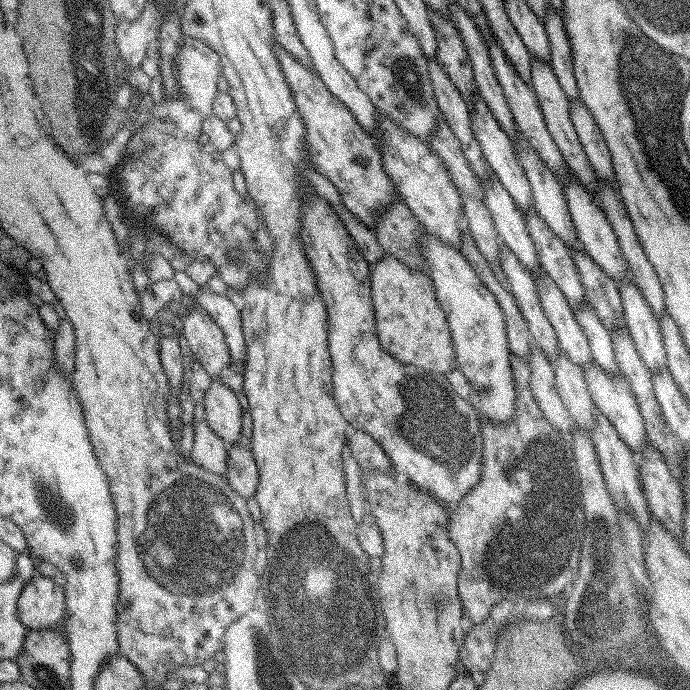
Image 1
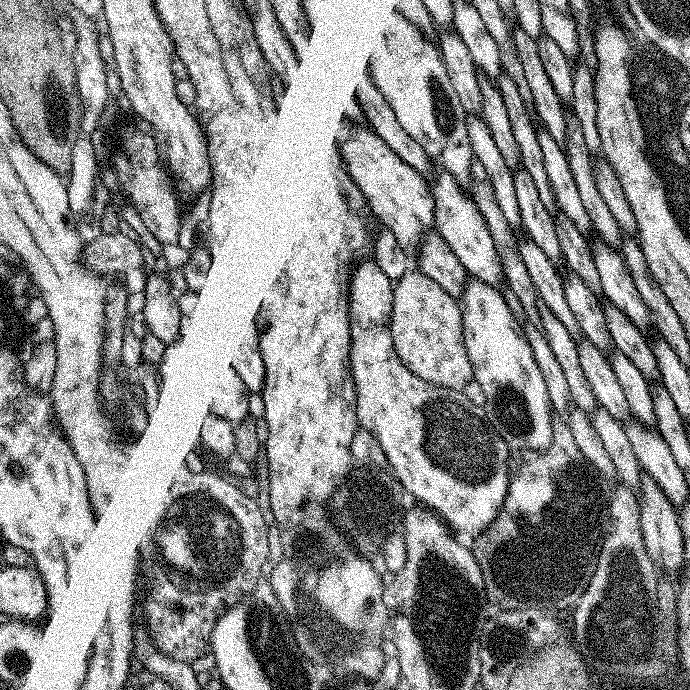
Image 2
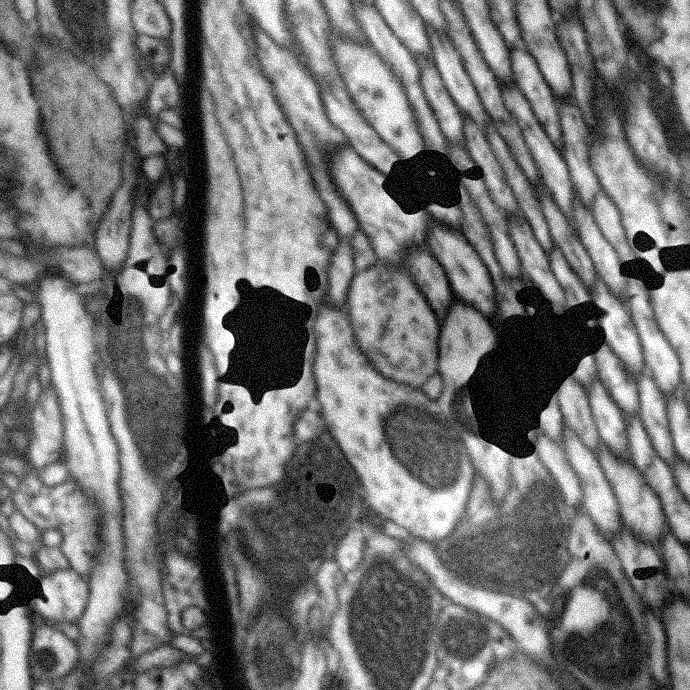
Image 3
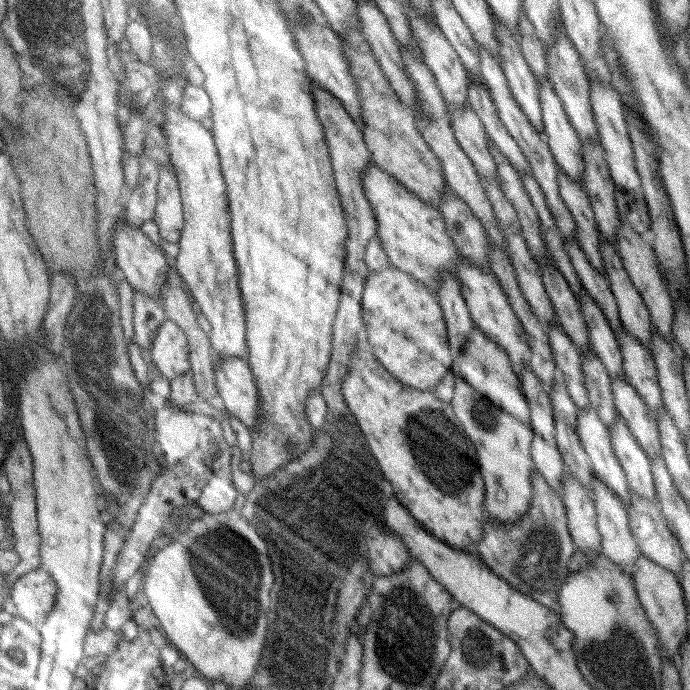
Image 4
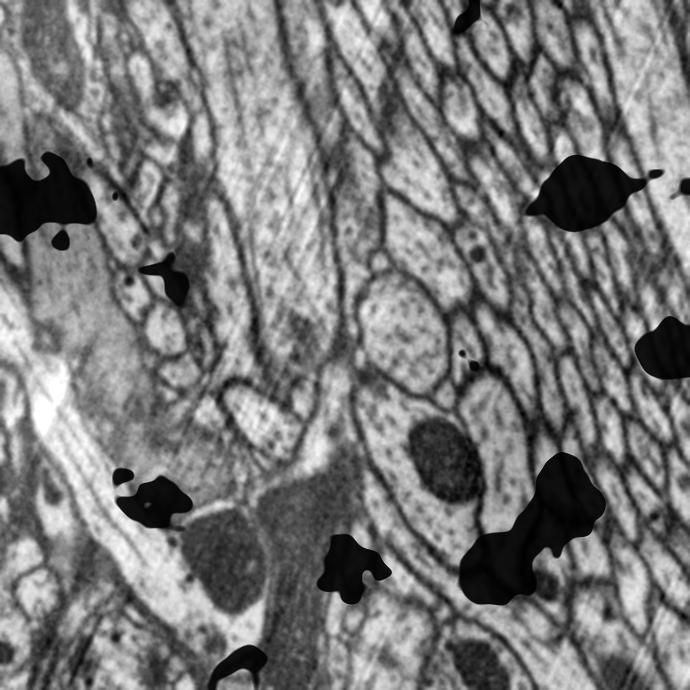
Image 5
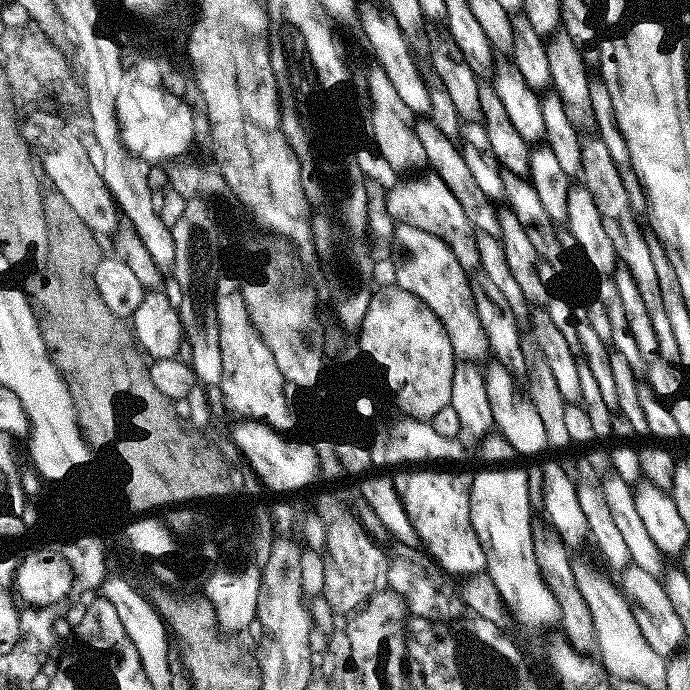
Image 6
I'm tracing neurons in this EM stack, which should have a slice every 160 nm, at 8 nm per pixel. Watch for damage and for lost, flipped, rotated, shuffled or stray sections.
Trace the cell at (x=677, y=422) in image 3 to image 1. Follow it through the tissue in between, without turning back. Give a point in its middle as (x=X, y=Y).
(x=681, y=367)

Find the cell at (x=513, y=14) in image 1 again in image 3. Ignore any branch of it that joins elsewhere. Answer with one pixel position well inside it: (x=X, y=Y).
(x=530, y=83)

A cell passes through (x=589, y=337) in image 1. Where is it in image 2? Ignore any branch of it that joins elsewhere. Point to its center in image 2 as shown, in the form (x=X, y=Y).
(x=633, y=384)

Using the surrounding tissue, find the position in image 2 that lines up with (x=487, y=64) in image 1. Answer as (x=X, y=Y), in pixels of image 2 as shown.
(x=509, y=74)

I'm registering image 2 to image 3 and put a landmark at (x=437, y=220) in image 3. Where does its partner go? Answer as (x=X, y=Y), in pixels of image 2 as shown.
(x=466, y=228)

